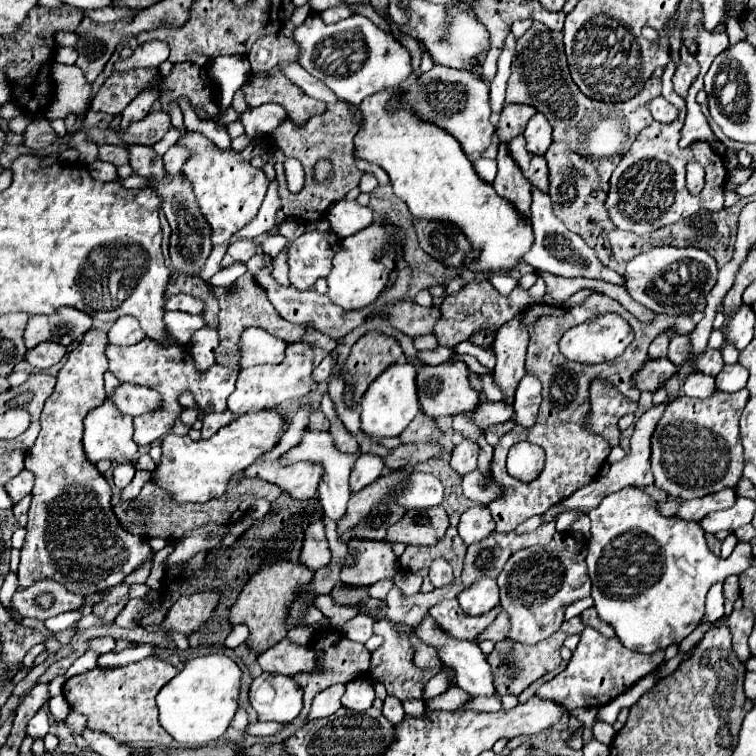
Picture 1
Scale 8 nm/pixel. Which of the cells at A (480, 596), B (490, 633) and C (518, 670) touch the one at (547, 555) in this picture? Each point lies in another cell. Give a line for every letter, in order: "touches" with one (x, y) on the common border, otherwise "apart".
A: touches (499, 591)
B: touches (509, 620)
C: touches (539, 641)

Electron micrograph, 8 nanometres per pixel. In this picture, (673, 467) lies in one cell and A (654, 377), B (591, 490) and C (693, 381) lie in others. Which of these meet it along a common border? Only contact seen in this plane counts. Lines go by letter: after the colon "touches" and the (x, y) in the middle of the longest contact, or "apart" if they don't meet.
A: apart
B: touches (650, 443)
C: touches (699, 397)

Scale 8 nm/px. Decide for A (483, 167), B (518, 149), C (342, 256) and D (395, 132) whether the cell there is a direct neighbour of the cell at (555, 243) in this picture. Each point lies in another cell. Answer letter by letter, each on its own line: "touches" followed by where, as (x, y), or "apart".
A: apart
B: touches (540, 188)
C: apart
D: touches (533, 236)

